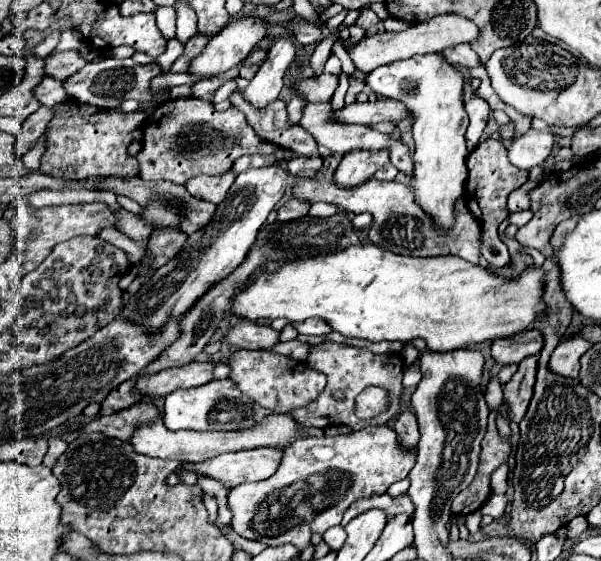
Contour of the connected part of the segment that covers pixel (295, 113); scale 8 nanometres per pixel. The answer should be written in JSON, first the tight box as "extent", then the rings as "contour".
{"extent":[288,93,306,123],"contour":[[[298,93],[290,99],[290,103],[288,103],[288,117],[290,117],[292,123],[298,123],[302,119],[302,107],[304,105],[306,105],[306,99],[302,95],[298,95]]]}

